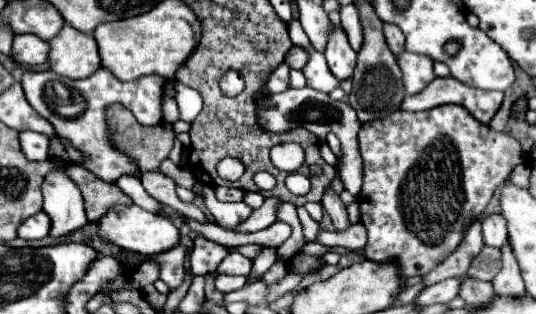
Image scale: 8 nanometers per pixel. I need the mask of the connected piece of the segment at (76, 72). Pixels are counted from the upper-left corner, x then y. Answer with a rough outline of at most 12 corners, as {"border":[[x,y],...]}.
{"border":[[64,24],[50,44],[50,70],[70,80],[100,68],[92,34]]}

